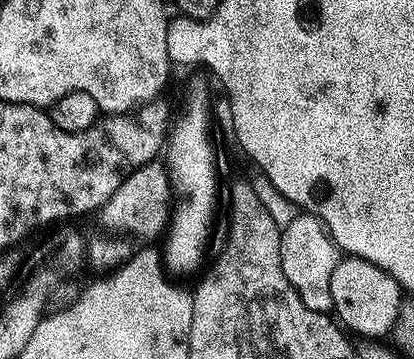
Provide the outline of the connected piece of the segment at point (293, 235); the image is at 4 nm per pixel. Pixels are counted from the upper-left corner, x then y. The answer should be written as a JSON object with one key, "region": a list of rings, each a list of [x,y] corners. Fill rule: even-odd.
{"region":[[[299,213],[288,227],[282,228],[279,240],[281,269],[285,269],[285,277],[289,277],[289,285],[293,285],[297,297],[301,297],[309,309],[330,312],[333,297],[329,293],[329,281],[333,277],[333,269],[337,269],[341,252],[328,235],[327,228],[316,215]]]}

